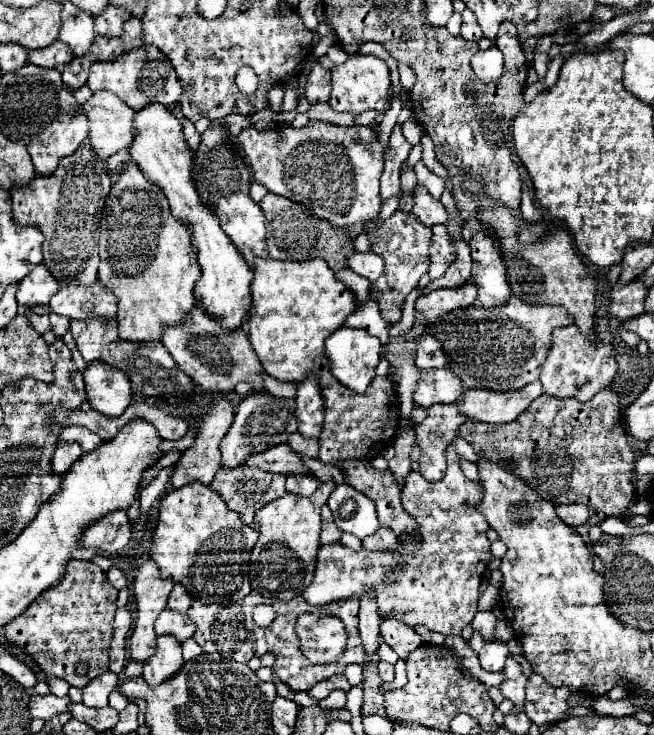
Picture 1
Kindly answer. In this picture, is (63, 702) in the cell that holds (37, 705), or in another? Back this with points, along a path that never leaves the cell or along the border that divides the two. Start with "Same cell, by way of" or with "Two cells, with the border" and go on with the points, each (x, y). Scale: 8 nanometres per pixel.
Same cell, by way of (50, 702)

